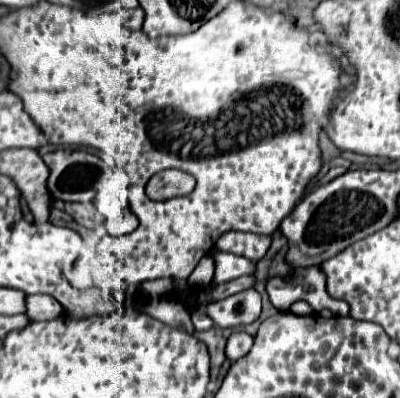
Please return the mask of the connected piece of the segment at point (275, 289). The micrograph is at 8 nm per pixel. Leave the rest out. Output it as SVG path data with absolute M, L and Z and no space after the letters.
M318 266L302 268L298 270L290 280L272 278L266 282L266 292L270 296L270 302L278 310L288 310L290 304L304 300L312 306L314 312L320 312L328 308L336 316L348 316L348 304L342 300L330 298L326 292L326 276Z

